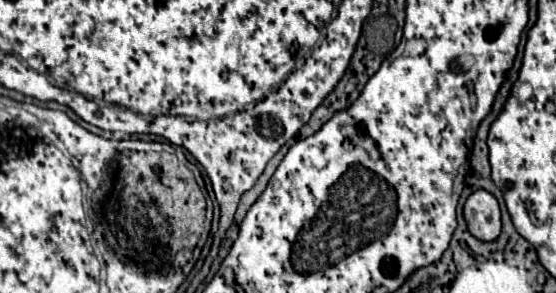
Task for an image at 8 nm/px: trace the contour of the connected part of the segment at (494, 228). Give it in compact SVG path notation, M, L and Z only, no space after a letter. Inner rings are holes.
M485 190L473 192L465 202L465 220L469 232L483 242L493 242L501 234L501 210L493 194Z

